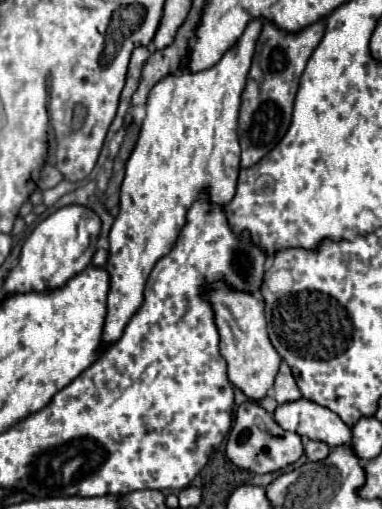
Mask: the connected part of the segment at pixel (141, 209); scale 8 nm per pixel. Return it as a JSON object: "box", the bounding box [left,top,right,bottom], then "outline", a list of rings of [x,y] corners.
{"box":[103,17,265,347],"outline":[[[263,17],[251,19],[243,35],[239,37],[239,41],[229,51],[225,51],[221,61],[215,63],[213,67],[205,71],[197,71],[197,73],[189,71],[187,67],[181,67],[179,71],[165,75],[149,93],[147,115],[143,119],[137,145],[127,161],[127,173],[121,185],[119,215],[109,233],[111,245],[109,245],[107,271],[111,275],[111,291],[109,291],[109,311],[107,311],[105,329],[103,329],[105,347],[109,343],[115,343],[121,337],[121,331],[125,329],[129,319],[135,315],[135,311],[141,307],[145,281],[153,265],[175,247],[177,235],[181,233],[187,221],[187,211],[197,199],[199,191],[207,189],[209,199],[221,205],[227,205],[229,199],[233,199],[233,191],[235,191],[235,183],[239,175],[239,155],[241,155],[239,139],[237,139],[237,117],[239,117],[239,105],[241,105],[241,91],[245,89],[255,43],[257,43],[263,23],[265,23]]]}

